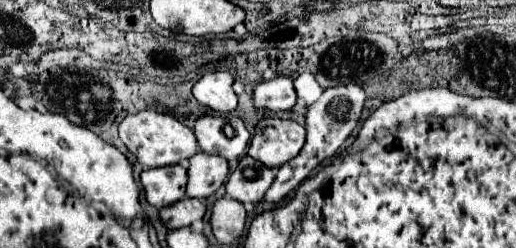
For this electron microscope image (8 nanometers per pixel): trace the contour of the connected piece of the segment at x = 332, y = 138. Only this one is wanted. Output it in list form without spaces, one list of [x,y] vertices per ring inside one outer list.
[[[354,83],[338,85],[338,87],[326,89],[322,93],[322,97],[308,107],[306,125],[304,125],[306,127],[306,143],[302,147],[302,153],[278,169],[274,183],[270,185],[270,189],[264,195],[266,203],[284,201],[288,197],[288,193],[294,191],[312,173],[312,169],[316,169],[324,159],[332,157],[340,149],[340,145],[350,137],[350,133],[356,129],[356,125],[360,121],[364,97],[366,95],[364,95],[364,89],[360,85],[354,85]]]

